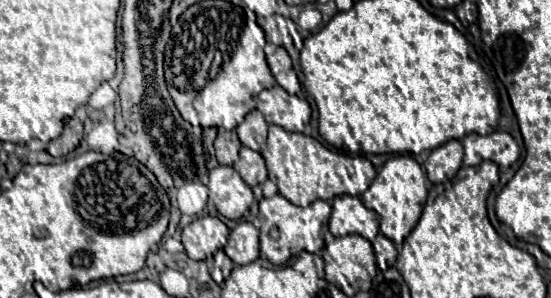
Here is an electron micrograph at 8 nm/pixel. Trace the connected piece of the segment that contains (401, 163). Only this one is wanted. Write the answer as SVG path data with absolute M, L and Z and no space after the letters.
M398 155L384 163L374 183L362 195L362 203L380 215L380 233L390 241L394 241L394 245L400 249L404 239L410 235L410 231L416 227L422 215L426 195L428 195L428 179L422 167L412 157Z

